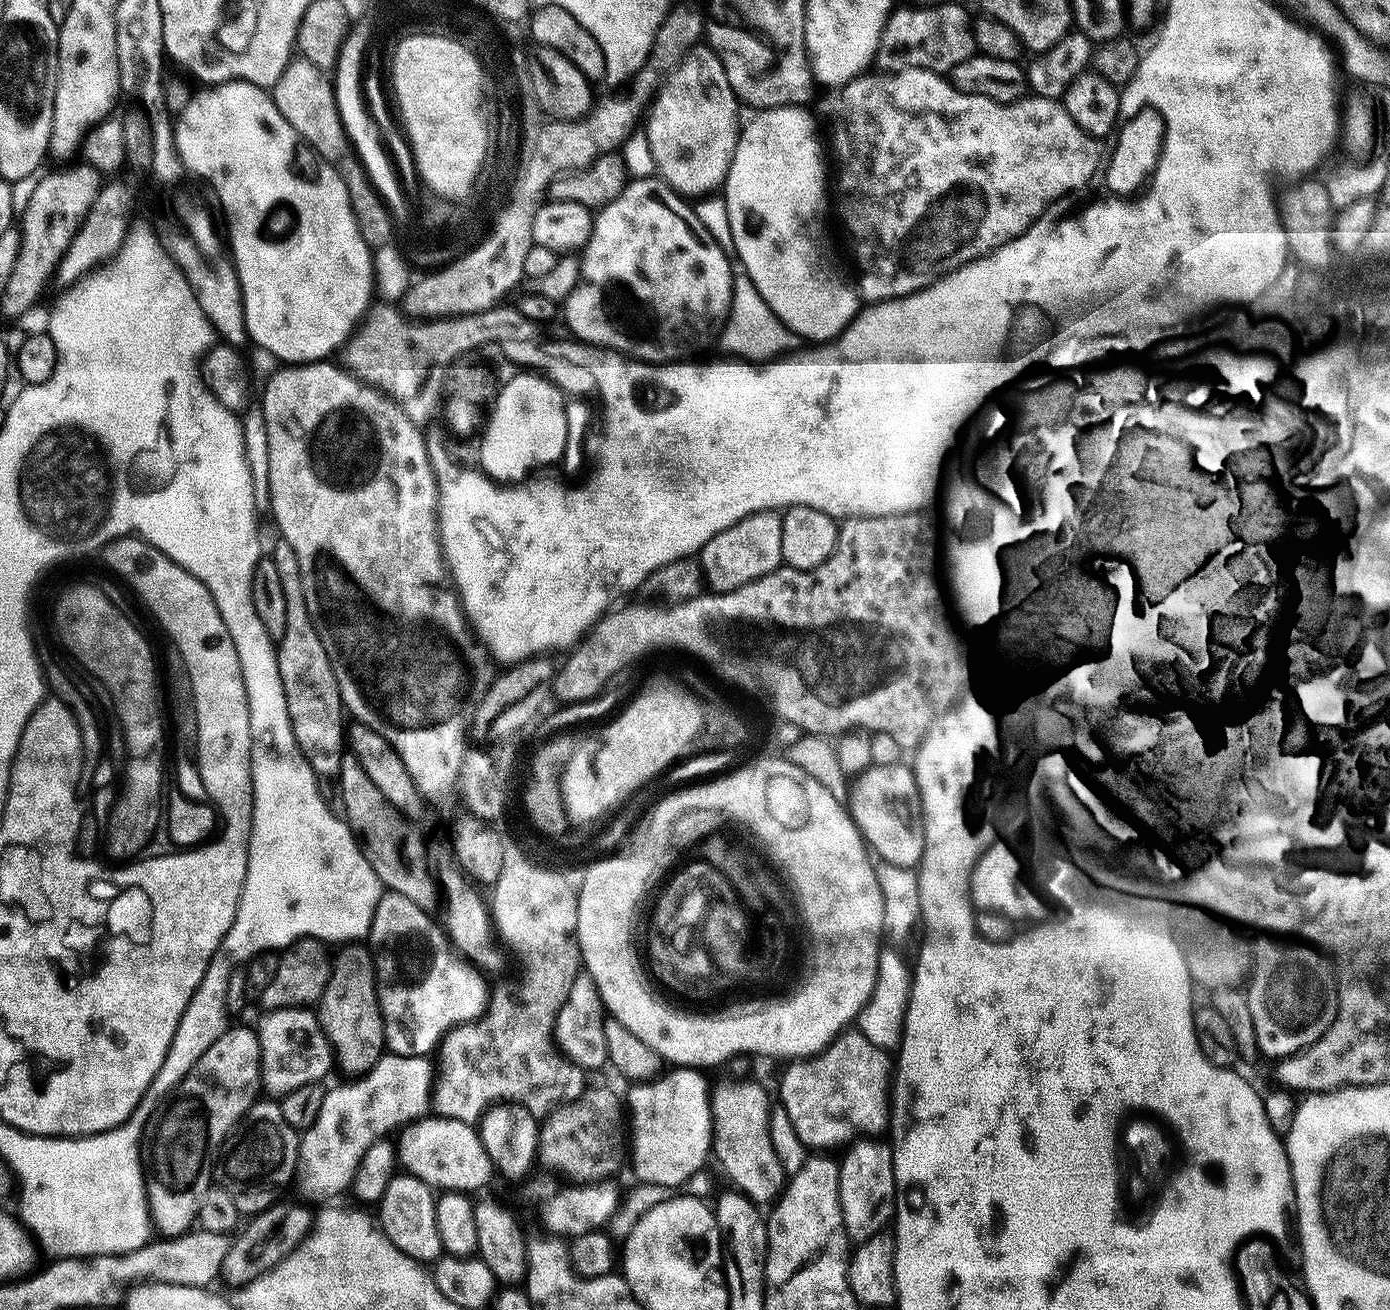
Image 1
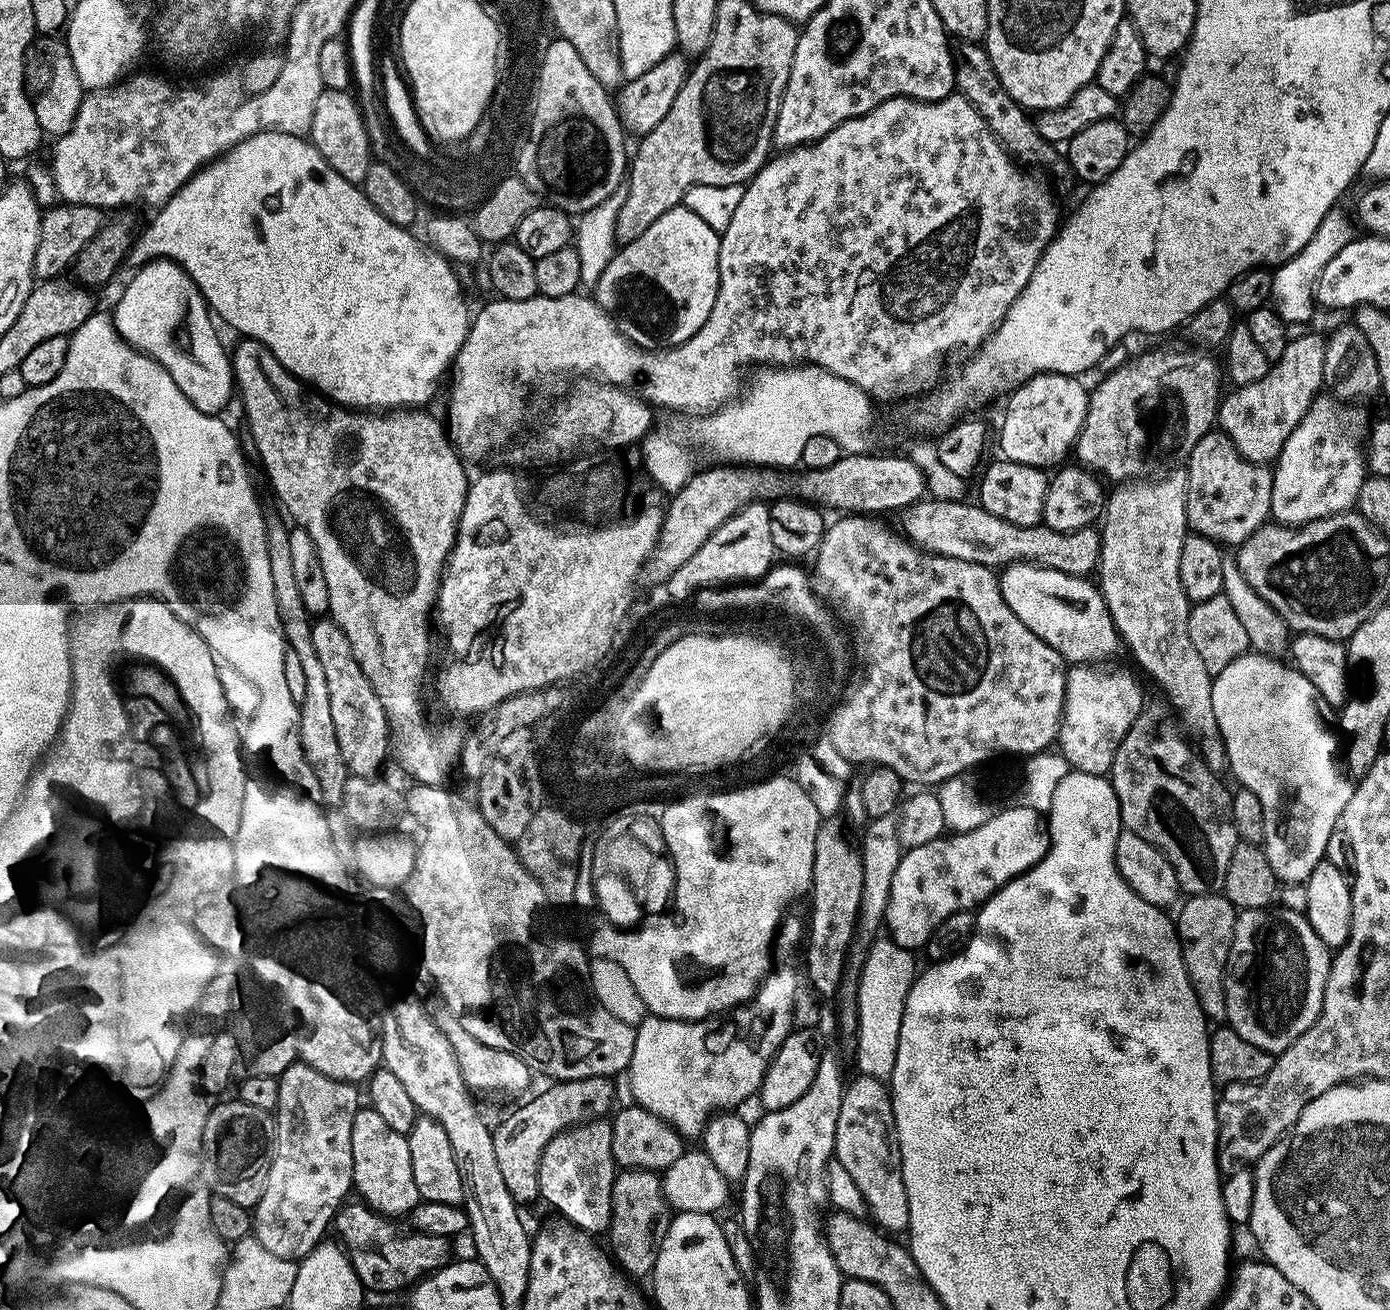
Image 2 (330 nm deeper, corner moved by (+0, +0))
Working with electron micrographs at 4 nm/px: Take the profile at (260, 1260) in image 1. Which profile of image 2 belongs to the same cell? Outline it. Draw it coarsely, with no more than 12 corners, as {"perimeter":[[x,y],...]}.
{"perimeter":[[297,1062],[251,1235],[303,1260],[353,1191],[357,1085]]}

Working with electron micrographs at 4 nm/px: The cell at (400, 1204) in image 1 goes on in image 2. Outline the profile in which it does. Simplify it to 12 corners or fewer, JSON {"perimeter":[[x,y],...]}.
{"perimeter":[[356,1109],[354,1192],[390,1218],[421,1203],[410,1146]]}

